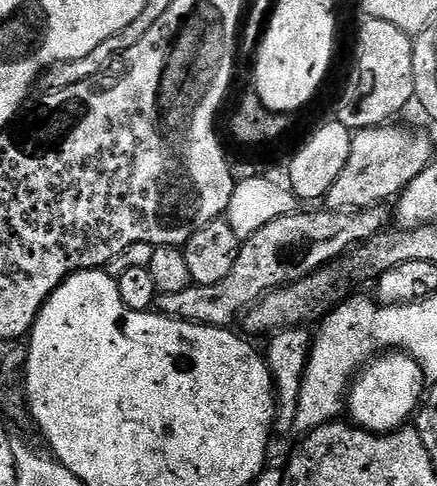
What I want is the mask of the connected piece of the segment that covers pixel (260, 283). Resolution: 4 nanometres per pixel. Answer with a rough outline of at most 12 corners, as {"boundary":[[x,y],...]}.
{"boundary":[[295,209],[241,240],[216,285],[157,314],[229,328],[263,295],[341,260],[392,219]]}

